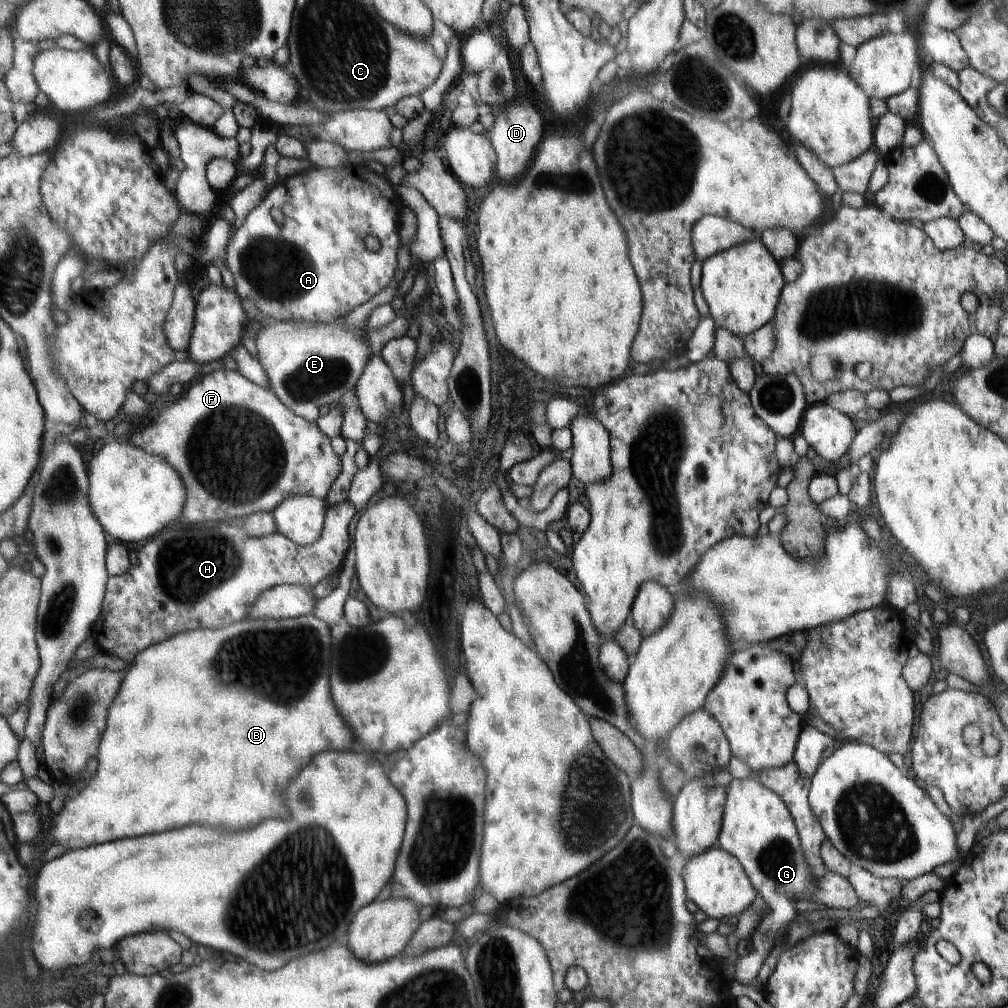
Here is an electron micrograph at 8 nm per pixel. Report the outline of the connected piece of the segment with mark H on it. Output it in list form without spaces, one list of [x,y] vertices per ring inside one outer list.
[[[350,499],[328,508],[321,538],[306,546],[299,545],[278,532],[260,538],[249,537],[243,521],[222,521],[214,528],[208,526],[200,530],[168,528],[162,536],[156,535],[144,543],[146,546],[138,556],[137,567],[132,567],[126,574],[110,577],[105,607],[92,636],[103,652],[126,659],[126,671],[130,671],[135,660],[148,647],[166,642],[180,633],[195,631],[196,628],[221,629],[246,620],[258,596],[274,587],[281,584],[298,585],[305,591],[312,591],[318,582],[336,573],[340,568],[340,560],[345,560],[344,554],[348,554],[352,544],[350,527],[358,514]]]

